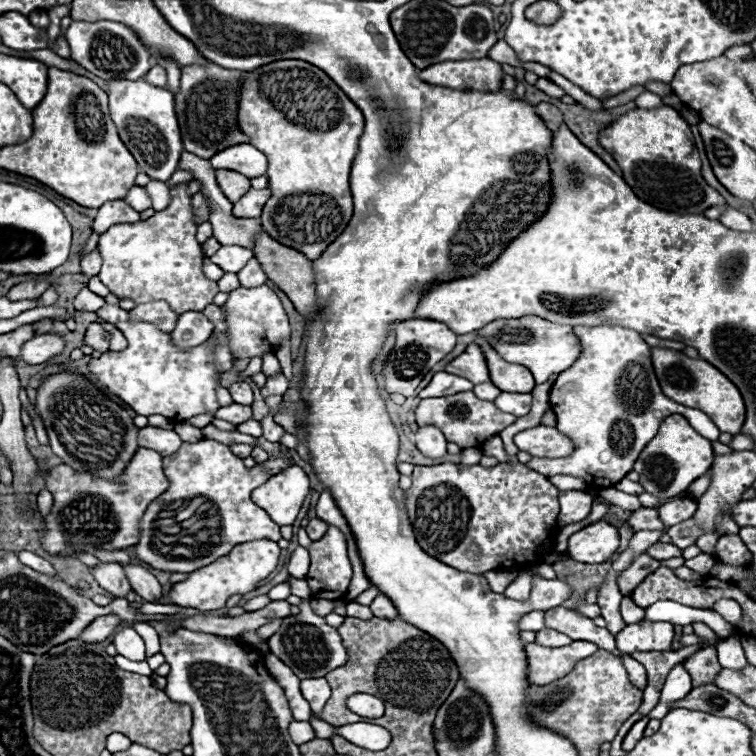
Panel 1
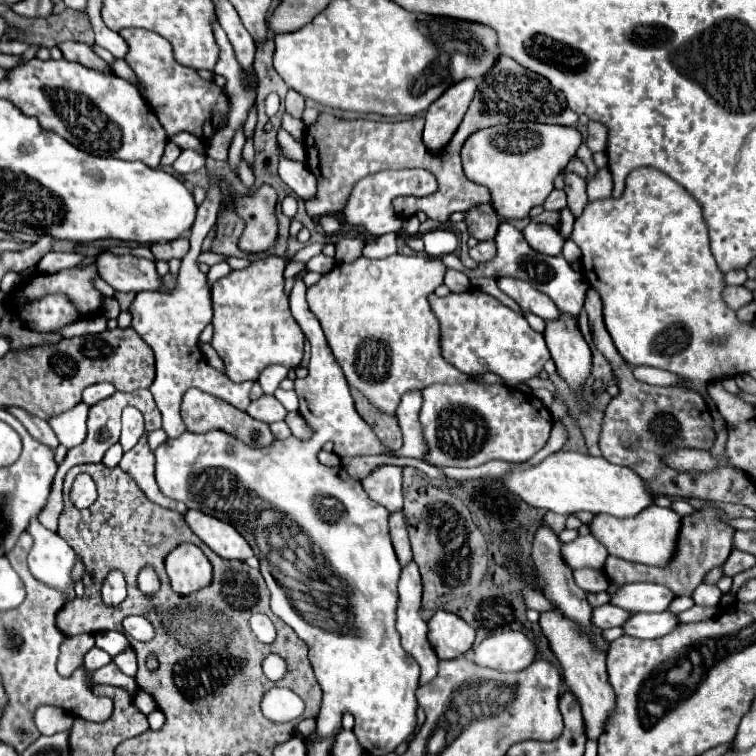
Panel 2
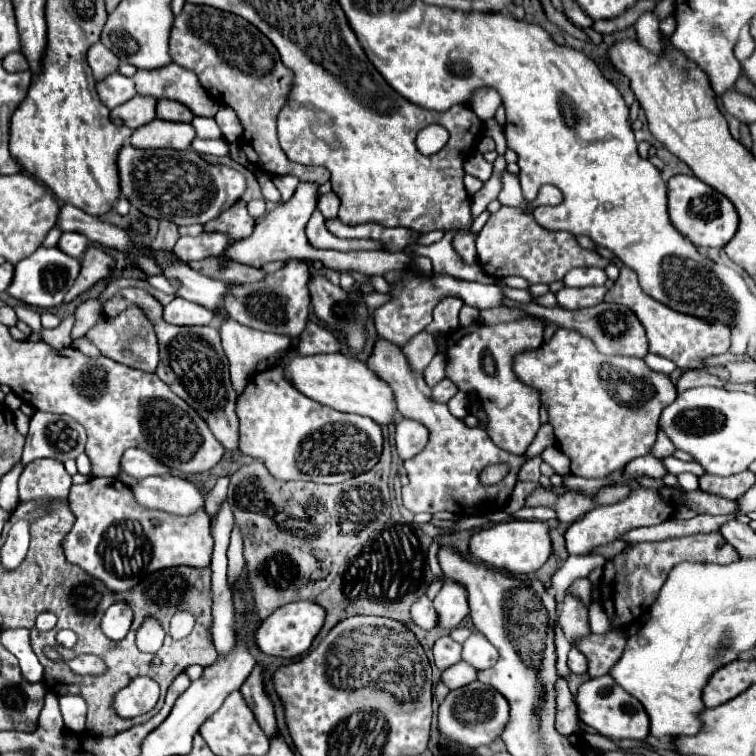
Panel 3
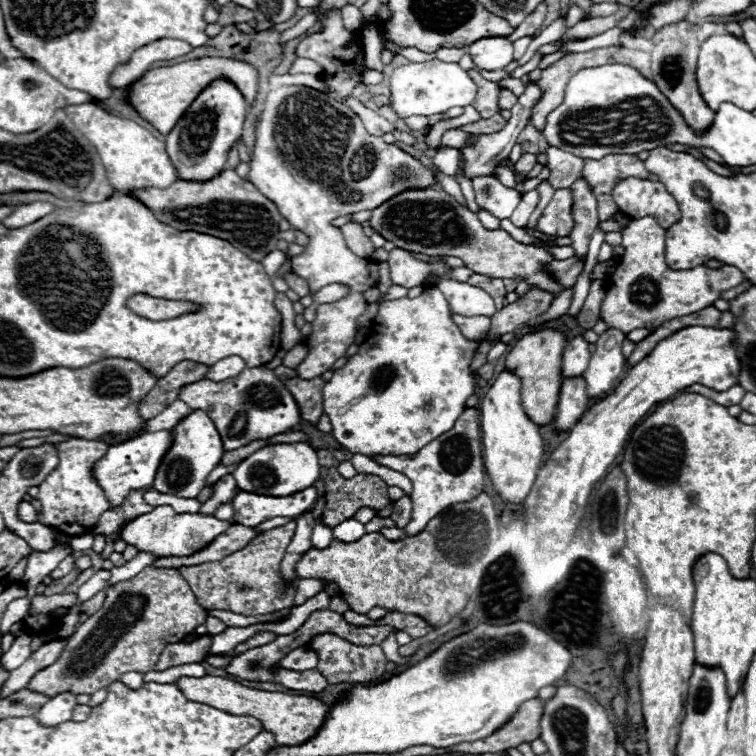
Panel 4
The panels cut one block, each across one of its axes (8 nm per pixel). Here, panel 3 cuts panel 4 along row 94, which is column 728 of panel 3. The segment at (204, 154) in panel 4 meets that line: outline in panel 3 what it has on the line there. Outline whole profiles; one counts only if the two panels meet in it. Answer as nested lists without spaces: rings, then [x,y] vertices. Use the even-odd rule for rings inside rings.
[[[678,174],[668,180],[668,212],[678,232],[684,234],[696,246],[722,248],[732,240],[738,230],[738,214],[734,204],[724,194],[704,184],[696,176]]]

